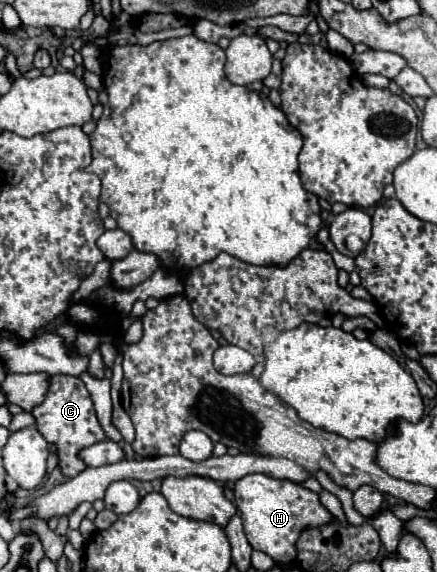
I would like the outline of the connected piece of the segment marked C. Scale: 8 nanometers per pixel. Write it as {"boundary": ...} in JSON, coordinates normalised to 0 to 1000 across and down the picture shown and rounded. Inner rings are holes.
{"boundary":[[[114,657],[114,675],[105,685],[101,703],[73,713],[69,720],[82,731],[87,755],[110,769],[110,776],[128,780],[133,815],[151,836],[178,832],[188,822],[197,822],[197,808],[183,801],[183,787],[201,783],[220,773],[238,773],[238,752],[229,738],[220,734],[215,703],[192,675],[192,668],[174,657]]]}

